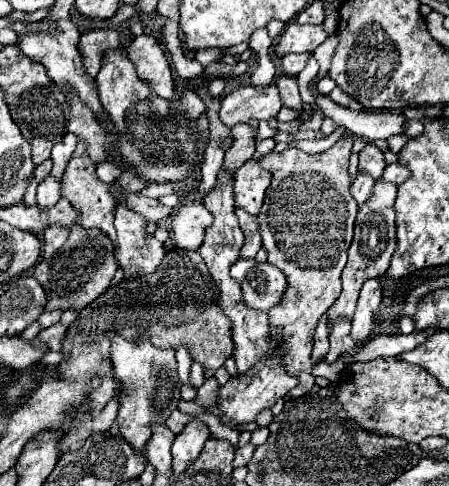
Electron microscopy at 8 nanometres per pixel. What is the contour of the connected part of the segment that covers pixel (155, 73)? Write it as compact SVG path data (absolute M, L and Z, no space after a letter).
M153 35L135 37L127 47L127 57L135 65L139 79L145 81L155 95L167 101L175 101L175 81L169 69L169 61Z

